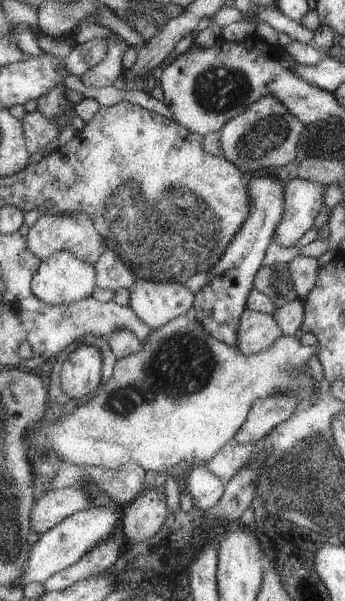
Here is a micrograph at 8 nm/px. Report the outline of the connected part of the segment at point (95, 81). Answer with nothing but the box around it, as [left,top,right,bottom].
[79,36,130,87]

